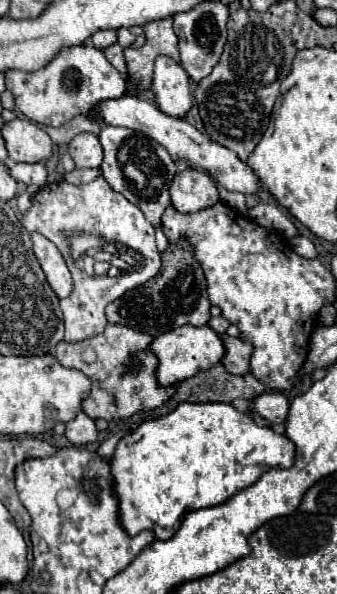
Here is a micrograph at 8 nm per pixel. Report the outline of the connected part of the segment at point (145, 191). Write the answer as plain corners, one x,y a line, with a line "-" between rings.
105,125
99,133
99,141
105,151
101,173
107,183
133,205
137,205
153,227
161,227
161,215
169,207
169,185
177,175
177,163
157,141
149,139
141,131
129,131
127,127

